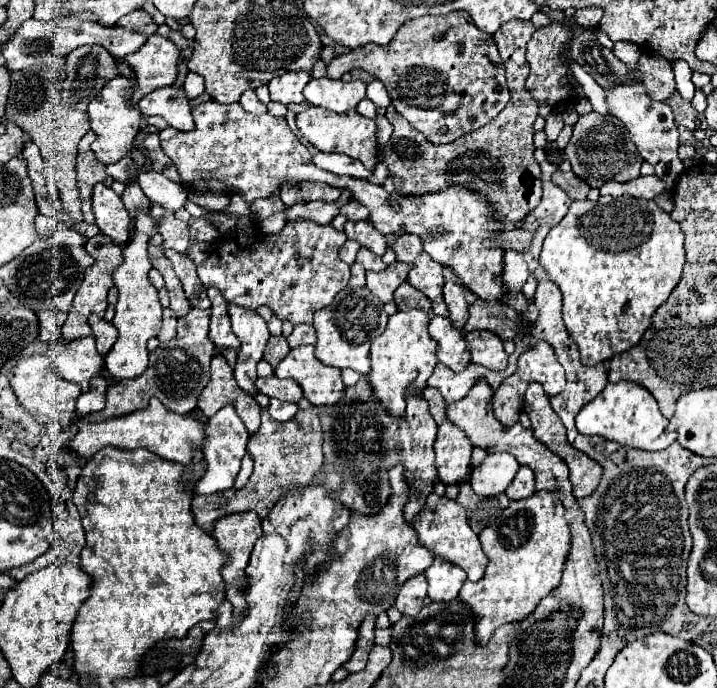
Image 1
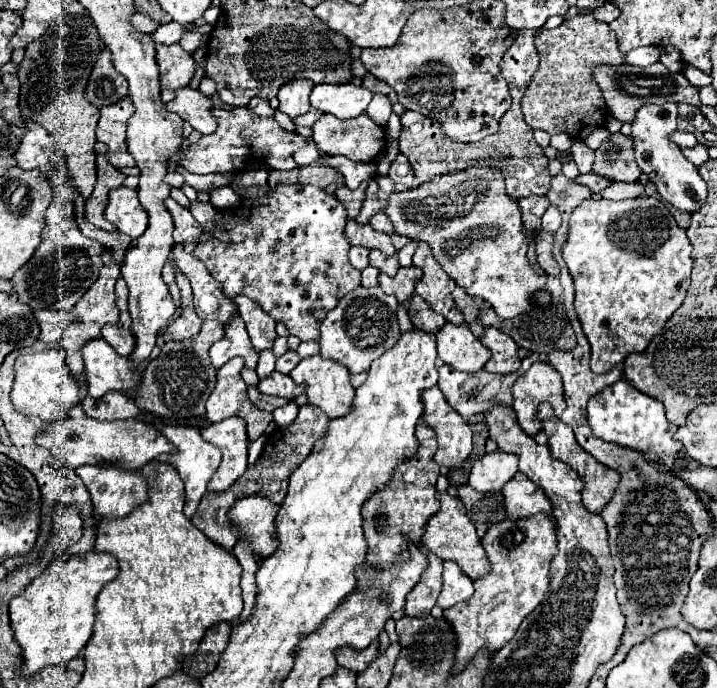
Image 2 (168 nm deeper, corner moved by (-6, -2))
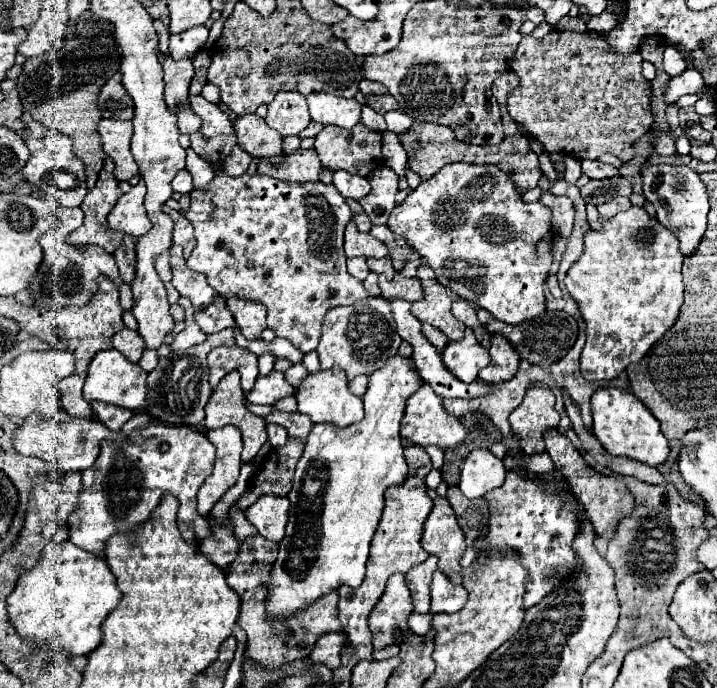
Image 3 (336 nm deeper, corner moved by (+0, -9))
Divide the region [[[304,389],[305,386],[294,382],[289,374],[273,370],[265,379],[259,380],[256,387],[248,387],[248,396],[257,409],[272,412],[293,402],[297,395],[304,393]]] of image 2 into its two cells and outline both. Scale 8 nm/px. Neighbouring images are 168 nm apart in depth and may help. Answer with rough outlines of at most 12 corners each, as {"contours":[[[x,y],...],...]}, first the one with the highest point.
{"contours":[[[273,370],[259,380],[264,395],[295,400],[305,386],[289,374]],[[255,386],[248,387],[251,403],[265,412],[275,411],[293,402],[264,395]]]}

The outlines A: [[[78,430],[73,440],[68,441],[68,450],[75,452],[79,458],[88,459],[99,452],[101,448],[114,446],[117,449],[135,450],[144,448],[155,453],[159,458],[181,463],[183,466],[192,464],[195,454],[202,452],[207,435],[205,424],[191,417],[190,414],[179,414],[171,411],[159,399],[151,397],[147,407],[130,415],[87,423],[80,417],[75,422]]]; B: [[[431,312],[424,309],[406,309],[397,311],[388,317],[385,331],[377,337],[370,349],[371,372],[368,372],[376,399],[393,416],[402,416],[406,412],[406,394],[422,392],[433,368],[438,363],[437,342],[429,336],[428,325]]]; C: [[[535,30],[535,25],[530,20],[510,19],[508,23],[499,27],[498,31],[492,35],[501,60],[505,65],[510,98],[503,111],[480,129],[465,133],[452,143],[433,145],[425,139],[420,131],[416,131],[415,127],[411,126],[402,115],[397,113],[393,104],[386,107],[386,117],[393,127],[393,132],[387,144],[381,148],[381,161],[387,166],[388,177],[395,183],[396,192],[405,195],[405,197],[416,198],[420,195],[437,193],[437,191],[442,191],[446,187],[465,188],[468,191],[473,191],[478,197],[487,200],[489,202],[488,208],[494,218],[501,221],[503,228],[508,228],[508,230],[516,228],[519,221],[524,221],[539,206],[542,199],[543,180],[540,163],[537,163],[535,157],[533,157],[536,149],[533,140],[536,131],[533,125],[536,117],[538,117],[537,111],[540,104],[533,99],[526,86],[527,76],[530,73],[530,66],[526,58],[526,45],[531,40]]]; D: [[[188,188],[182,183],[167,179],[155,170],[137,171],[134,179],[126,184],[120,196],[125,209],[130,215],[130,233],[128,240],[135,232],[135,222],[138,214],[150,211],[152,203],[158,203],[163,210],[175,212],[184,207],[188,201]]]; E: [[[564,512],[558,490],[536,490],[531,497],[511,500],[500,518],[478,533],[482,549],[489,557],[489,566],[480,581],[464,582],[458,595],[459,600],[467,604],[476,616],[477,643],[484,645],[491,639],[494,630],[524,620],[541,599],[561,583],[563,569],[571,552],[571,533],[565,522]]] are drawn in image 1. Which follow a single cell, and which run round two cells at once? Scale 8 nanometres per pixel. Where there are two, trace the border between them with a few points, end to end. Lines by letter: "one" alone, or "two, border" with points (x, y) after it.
A: one
B: one
C: one
D: two, border (134, 177), (138, 187), (152, 202)
E: one

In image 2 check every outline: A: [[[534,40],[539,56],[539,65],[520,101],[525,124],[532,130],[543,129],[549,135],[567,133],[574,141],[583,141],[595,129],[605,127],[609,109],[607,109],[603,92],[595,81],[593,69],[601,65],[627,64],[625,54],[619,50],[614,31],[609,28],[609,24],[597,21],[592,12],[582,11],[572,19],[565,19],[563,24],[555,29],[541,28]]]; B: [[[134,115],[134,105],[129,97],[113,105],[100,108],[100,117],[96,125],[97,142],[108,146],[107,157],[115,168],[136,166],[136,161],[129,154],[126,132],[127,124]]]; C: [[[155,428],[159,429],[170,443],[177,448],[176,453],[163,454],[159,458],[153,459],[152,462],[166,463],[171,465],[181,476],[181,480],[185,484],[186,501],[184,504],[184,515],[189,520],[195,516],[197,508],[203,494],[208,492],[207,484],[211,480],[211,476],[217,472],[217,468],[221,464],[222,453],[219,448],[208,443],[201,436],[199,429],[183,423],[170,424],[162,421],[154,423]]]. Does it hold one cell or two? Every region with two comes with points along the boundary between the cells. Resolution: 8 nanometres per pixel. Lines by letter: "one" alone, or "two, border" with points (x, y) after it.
A: one
B: one
C: one

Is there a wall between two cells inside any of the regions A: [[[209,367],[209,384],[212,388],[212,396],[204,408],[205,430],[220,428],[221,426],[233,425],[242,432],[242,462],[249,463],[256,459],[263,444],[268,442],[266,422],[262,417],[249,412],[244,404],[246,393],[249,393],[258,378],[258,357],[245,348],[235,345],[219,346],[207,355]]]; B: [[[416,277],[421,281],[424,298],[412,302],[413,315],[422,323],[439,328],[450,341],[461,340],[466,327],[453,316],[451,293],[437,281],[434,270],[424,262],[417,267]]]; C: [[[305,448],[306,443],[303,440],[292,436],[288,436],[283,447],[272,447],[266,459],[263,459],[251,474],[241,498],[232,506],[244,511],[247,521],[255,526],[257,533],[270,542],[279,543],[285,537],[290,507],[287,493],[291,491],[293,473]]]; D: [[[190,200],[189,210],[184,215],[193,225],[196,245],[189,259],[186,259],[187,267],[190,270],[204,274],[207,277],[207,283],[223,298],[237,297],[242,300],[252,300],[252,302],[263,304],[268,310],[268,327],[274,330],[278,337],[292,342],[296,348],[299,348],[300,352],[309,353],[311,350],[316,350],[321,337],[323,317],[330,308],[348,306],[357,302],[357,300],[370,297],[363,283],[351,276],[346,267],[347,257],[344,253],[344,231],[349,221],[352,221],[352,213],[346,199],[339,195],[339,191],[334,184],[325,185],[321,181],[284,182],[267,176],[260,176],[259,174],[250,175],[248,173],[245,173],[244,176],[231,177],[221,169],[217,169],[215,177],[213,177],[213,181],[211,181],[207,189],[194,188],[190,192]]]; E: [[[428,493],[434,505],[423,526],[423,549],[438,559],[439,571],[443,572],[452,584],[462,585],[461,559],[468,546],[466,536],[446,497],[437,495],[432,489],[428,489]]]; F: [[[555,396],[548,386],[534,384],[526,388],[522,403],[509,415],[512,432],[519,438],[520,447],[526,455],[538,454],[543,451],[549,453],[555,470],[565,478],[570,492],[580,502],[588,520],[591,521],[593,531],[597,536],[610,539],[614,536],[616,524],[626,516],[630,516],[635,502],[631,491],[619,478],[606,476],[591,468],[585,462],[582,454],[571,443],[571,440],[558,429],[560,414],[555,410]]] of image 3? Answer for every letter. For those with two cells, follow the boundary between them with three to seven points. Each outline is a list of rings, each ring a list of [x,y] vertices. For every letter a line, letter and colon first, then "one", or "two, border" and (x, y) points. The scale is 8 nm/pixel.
A: two, border (213, 389), (229, 371), (236, 370), (239, 374), (241, 389), (245, 393)
B: one
C: two, border (286, 497), (263, 494), (243, 510)
D: one
E: one
F: two, border (557, 429), (551, 427), (542, 434), (546, 450)

